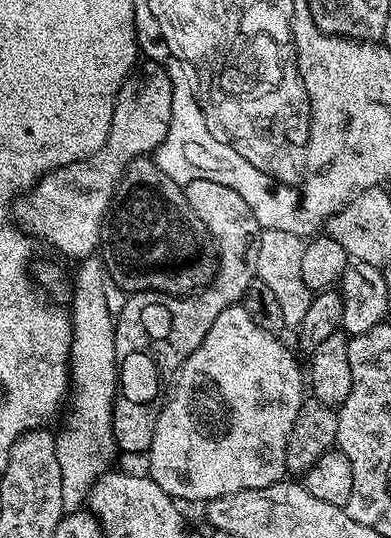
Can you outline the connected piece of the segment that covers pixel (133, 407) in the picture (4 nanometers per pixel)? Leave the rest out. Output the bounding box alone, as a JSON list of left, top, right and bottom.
[113,179,261,454]

